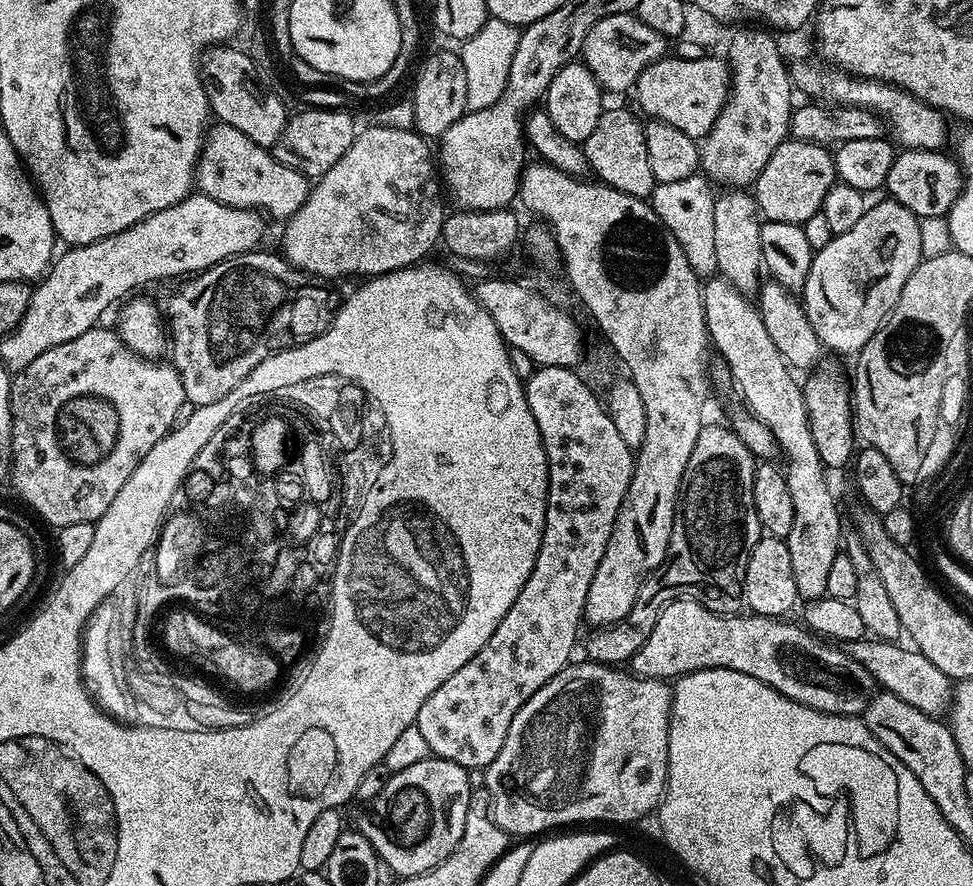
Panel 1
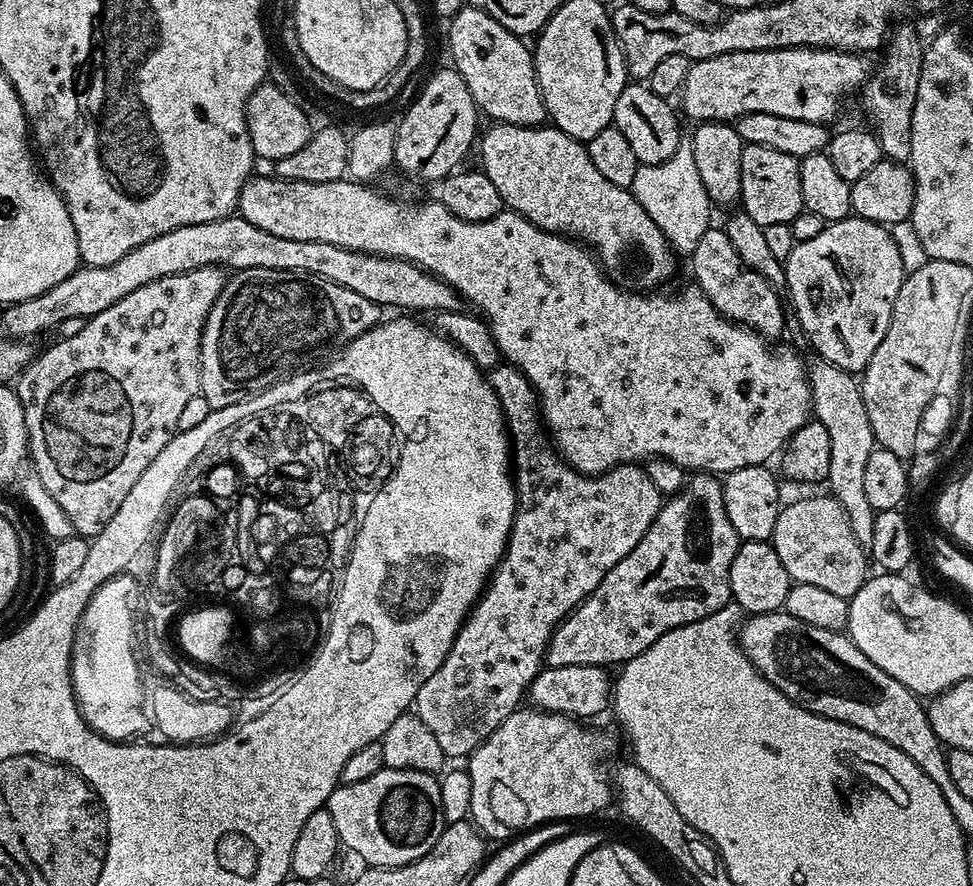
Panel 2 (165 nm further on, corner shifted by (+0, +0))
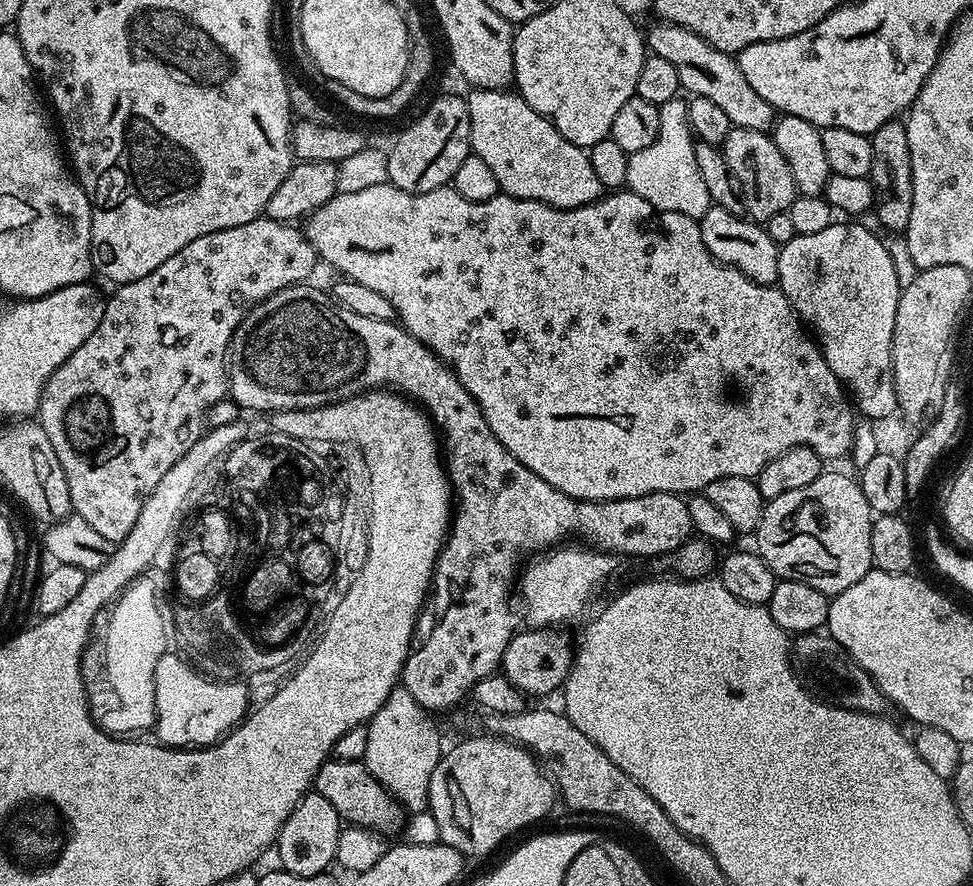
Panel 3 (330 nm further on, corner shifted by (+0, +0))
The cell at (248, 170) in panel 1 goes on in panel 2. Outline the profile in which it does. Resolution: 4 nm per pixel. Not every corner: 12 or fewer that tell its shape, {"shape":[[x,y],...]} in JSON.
{"shape":[[256,174],[258,230],[408,260],[571,468],[767,465],[806,360],[505,210]]}

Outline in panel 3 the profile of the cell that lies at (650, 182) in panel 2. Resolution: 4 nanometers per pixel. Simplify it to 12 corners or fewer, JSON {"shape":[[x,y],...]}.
{"shape":[[688,100],[659,107],[658,138],[631,153],[627,191],[699,220],[713,207]]}

